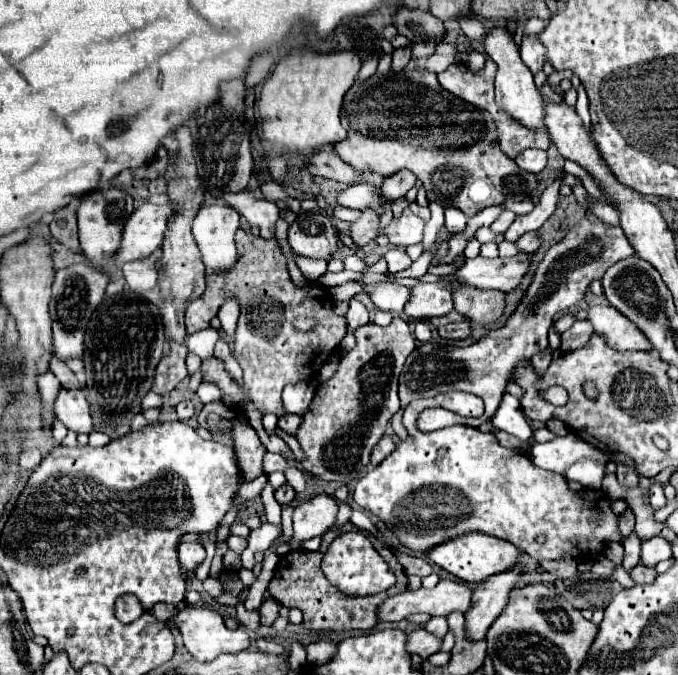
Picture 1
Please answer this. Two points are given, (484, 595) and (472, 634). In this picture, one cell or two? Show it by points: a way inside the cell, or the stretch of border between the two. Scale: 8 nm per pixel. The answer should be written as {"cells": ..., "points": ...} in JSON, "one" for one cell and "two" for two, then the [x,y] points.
{"cells":"one","points":[[479,610]]}

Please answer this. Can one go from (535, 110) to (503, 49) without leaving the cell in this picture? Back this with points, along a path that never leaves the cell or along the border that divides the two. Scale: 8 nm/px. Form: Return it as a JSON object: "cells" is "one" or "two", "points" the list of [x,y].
{"cells":"one","points":[[520,103]]}

